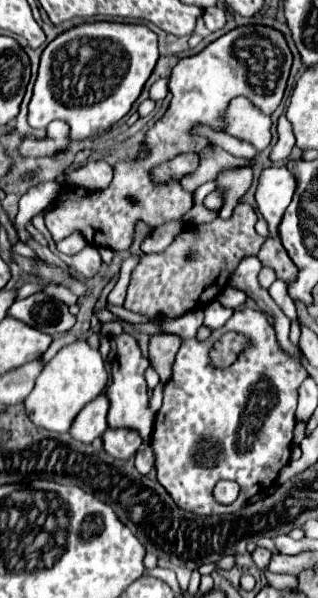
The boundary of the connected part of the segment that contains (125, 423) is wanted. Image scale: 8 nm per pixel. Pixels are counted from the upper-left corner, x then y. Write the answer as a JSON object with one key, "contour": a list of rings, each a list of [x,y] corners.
{"contour":[[[128,333],[114,337],[110,343],[112,343],[112,349],[110,349],[108,363],[112,363],[112,383],[106,389],[106,395],[110,399],[108,425],[116,429],[138,431],[144,441],[150,441],[152,427],[154,427],[154,413],[148,409],[148,387],[144,379],[144,371],[148,369],[150,361],[142,355],[138,341]]]}

